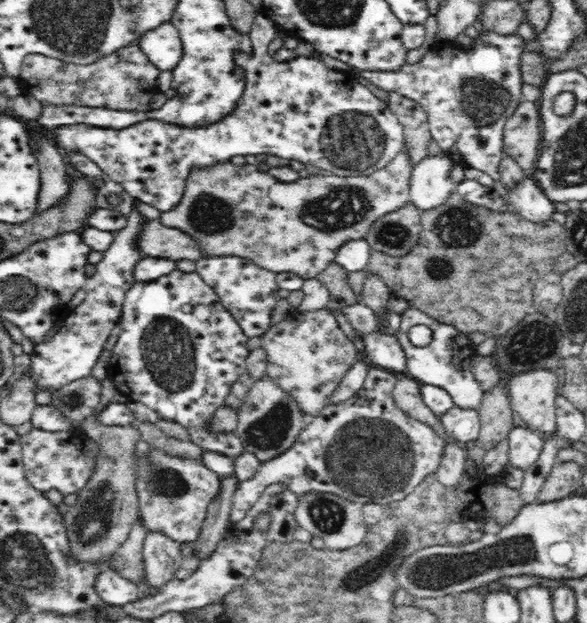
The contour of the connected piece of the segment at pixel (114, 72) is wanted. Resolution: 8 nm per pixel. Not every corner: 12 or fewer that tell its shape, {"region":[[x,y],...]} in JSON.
{"region":[[134,43],[78,65],[42,54],[19,79],[42,105],[150,111],[160,69]]}

